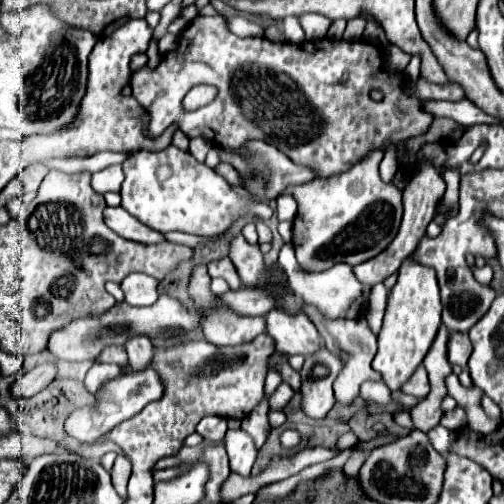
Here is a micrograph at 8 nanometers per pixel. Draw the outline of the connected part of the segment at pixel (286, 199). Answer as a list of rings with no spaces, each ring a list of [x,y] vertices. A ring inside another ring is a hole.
[[[279,196],[277,198],[277,216],[279,220],[293,220],[297,214],[297,202],[293,196]]]

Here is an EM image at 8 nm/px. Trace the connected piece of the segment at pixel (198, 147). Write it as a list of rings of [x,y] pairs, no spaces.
[[[197,137],[190,139],[189,152],[199,162],[205,161],[206,155],[211,148],[211,142],[207,142],[204,138]]]

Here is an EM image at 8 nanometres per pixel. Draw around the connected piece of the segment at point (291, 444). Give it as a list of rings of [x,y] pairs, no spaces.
[[[287,428],[287,430],[281,432],[279,442],[281,442],[281,446],[283,446],[285,450],[293,450],[293,448],[297,448],[299,442],[301,442],[301,432],[299,432],[299,430],[293,430],[293,428]]]

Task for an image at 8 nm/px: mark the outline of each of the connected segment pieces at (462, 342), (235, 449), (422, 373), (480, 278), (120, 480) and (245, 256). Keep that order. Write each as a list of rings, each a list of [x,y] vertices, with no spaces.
[[[449,332],[447,350],[449,350],[449,362],[453,366],[467,368],[467,360],[471,356],[471,340],[467,338],[465,332]]]
[[[227,430],[223,442],[227,446],[231,472],[241,474],[241,476],[249,476],[251,466],[257,458],[257,450],[255,450],[253,440],[243,430]]]
[[[419,366],[415,370],[415,374],[411,376],[411,380],[403,386],[403,392],[411,394],[411,396],[417,396],[417,398],[425,398],[431,392],[431,384],[429,384],[425,366]]]
[[[485,265],[481,268],[472,266],[472,272],[475,279],[481,284],[489,284],[493,278],[493,270],[490,266]]]
[[[117,456],[115,464],[111,468],[111,478],[113,478],[113,486],[119,492],[119,496],[125,496],[129,476],[131,476],[131,462],[125,456]]]
[[[235,236],[231,240],[229,258],[235,264],[243,286],[255,288],[259,282],[263,282],[267,278],[265,264],[263,264],[263,254],[261,254],[259,246],[257,244],[255,246],[247,244],[243,236]]]

